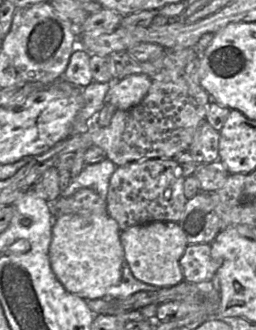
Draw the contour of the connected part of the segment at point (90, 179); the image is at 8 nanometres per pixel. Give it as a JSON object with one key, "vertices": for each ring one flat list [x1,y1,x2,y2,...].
{"vertices":[[107,158,99,163,86,164,80,174,60,193,61,196,69,197,81,188,89,188,96,191,101,198,106,200,110,178,116,167]]}

